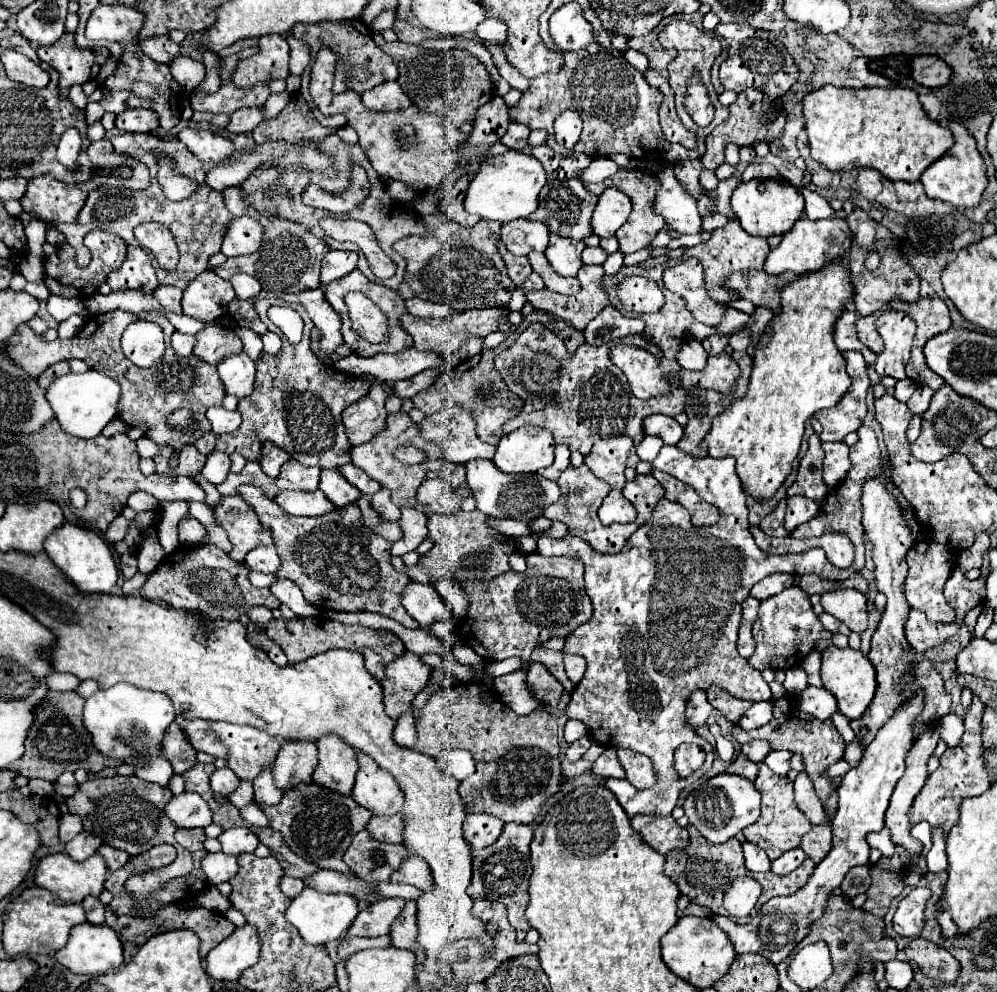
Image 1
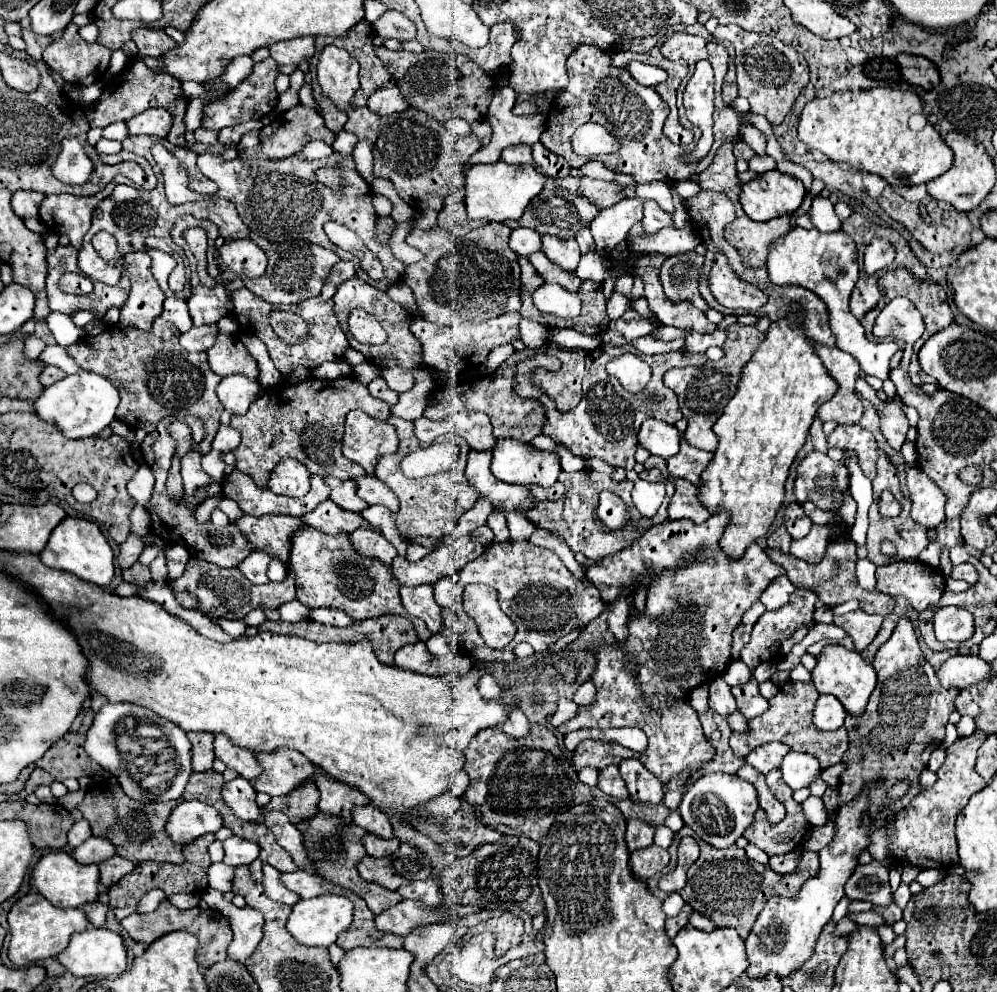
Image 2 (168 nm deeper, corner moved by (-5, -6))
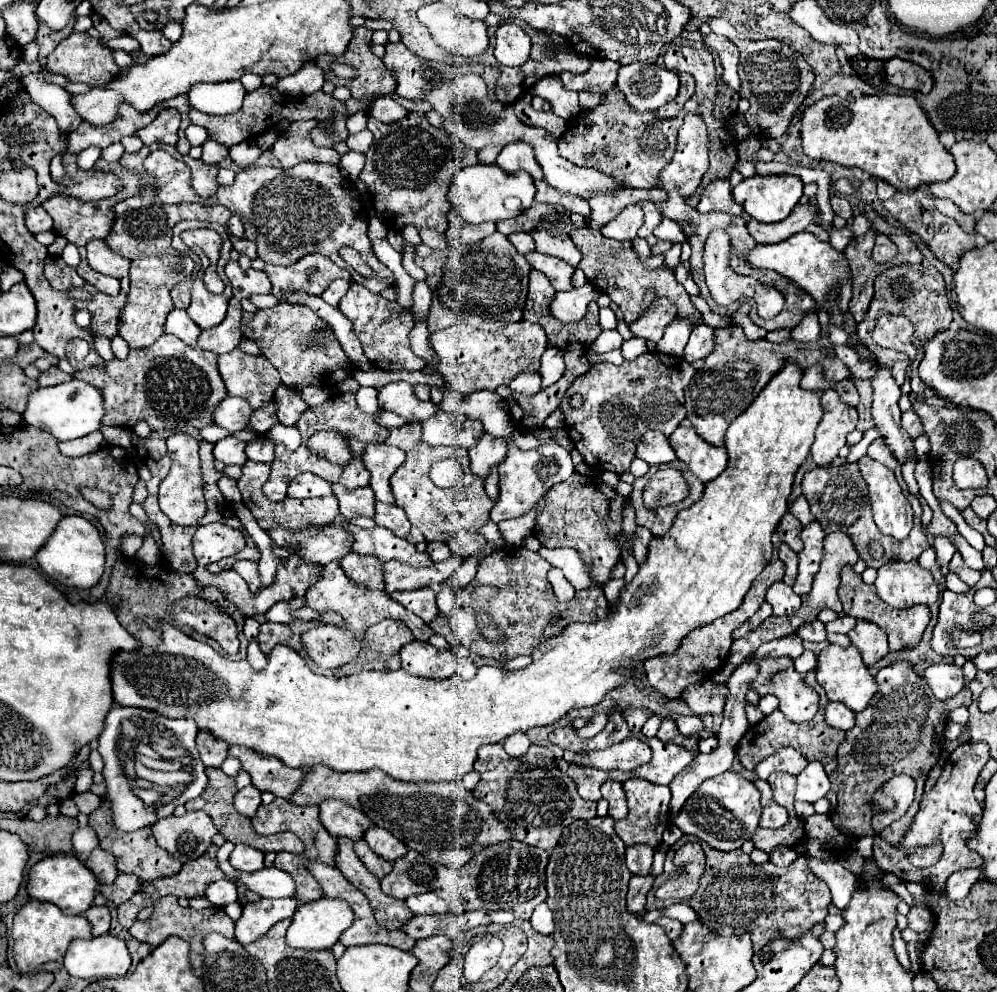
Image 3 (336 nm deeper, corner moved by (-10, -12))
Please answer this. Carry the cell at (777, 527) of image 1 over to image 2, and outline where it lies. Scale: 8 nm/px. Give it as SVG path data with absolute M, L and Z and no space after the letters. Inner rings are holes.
M780 526L780 528L778 528L776 532L772 532L770 538L768 538L768 546L770 546L772 550L780 550L780 552L788 552L788 550L790 550L790 542L792 542L792 538L790 538L786 526Z

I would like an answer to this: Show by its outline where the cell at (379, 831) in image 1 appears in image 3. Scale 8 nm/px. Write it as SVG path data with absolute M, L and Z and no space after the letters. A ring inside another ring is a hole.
M365 840L355 842L355 852L357 852L357 856L361 858L361 862L363 862L377 878L383 878L383 876L389 874L391 868L393 868L393 862L389 862L389 860L377 856L377 854L367 846Z

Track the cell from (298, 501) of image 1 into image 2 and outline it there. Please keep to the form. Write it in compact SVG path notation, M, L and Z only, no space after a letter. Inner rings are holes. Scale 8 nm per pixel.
M332 500L322 502L314 512L310 512L302 518L304 518L304 522L310 522L310 526L314 526L326 534L340 534L340 532L352 534L356 528L368 528L368 530L380 532L378 528L368 524L360 514L342 510Z

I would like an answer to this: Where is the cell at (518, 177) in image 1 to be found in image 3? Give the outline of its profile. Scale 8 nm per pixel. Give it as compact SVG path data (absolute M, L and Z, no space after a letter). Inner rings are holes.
M475 164L469 168L461 168L455 178L449 184L449 202L453 208L459 210L461 218L469 224L481 224L481 222L499 222L499 220L509 220L517 218L523 214L531 204L535 202L535 180L531 174L519 170L515 174L503 172L495 164Z

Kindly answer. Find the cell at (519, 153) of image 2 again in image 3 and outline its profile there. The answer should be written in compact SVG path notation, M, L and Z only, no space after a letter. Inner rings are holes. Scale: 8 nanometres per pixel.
M515 142L509 144L507 148L501 150L501 154L497 156L497 166L505 172L517 172L517 170L525 170L529 172L535 180L543 178L543 170L539 168L539 162L535 160L533 148L525 142Z

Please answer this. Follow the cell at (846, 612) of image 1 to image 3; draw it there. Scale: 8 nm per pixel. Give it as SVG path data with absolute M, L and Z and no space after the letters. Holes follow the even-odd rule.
M857 620L855 628L849 630L847 636L851 638L851 644L861 652L863 662L867 666L875 664L879 658L883 658L889 652L887 634L873 622Z

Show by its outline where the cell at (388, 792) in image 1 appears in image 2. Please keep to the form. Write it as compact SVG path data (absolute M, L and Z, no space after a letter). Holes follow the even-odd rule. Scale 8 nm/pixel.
M368 804L368 806L356 806L352 810L352 822L356 826L362 826L368 834L376 834L380 838L396 838L394 836L394 828L386 816L384 810L380 810L378 806L374 804Z

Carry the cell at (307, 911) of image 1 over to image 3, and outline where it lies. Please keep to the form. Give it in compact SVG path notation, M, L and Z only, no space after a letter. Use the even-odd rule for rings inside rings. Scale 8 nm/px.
M321 898L315 902L307 902L301 904L291 918L291 926L287 930L287 944L291 948L301 950L329 950L333 944L337 944L341 932L345 932L351 924L353 924L353 910L345 900Z

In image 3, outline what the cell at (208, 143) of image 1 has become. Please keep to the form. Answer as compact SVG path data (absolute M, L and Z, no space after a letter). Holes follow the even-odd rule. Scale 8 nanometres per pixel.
M301 162L289 170L275 166L251 166L237 172L235 182L219 186L217 204L229 208L245 224L245 236L257 244L257 254L265 262L293 264L307 254L323 254L335 264L349 268L339 256L341 246L353 246L373 268L373 278L351 274L351 280L369 288L373 294L395 286L393 272L377 260L369 246L367 218L359 214L359 194L355 184L345 178L335 164Z

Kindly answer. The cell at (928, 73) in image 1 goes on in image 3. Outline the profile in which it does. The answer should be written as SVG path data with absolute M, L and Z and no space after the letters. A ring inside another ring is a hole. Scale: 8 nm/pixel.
M891 58L885 64L885 74L887 74L889 84L905 88L905 90L917 90L923 94L931 92L933 84L935 84L933 76L925 68L921 68L919 64L901 60L901 58Z

